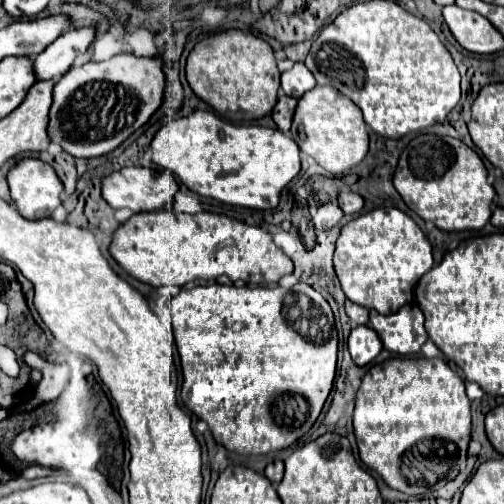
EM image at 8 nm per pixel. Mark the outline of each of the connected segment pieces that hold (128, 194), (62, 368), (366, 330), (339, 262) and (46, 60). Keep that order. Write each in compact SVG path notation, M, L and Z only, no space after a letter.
M123 167L107 177L103 177L101 181L101 193L103 199L113 207L129 207L131 211L139 213L139 211L153 211L153 209L163 209L165 205L169 205L175 197L179 189L179 183L175 181L173 175L169 173L159 173L147 167Z
M25 353L23 359L25 359L25 363L27 363L29 367L39 369L41 375L43 375L43 379L39 381L39 385L37 385L37 389L35 389L35 395L37 395L43 403L57 399L59 393L63 391L65 383L67 383L67 373L69 373L67 365L47 363L47 361L43 361L37 353Z
M367 325L351 329L349 339L347 339L347 347L349 347L351 359L357 365L367 365L381 353L379 335L371 327L367 327Z
M395 207L373 209L351 219L341 227L333 253L333 267L347 299L361 307L375 309L381 315L391 315L401 305L409 303L417 281L431 265L431 243L417 223Z
M79 27L79 29L69 29L65 35L61 35L59 39L55 39L41 55L35 57L33 61L33 67L35 67L35 73L37 73L37 79L61 79L69 69L71 69L71 63L79 57L79 55L85 55L87 49L91 47L93 39L95 39L95 33L97 29L95 27Z

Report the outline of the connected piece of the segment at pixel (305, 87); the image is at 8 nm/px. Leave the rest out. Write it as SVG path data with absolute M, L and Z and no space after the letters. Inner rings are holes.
M295 63L293 69L289 69L281 75L281 89L287 95L293 95L295 99L303 97L313 87L315 87L315 77L303 63Z

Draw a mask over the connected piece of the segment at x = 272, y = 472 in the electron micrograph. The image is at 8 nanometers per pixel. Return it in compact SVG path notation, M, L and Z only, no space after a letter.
M276 460L265 467L265 477L273 483L279 485L279 481L283 479L283 461Z

